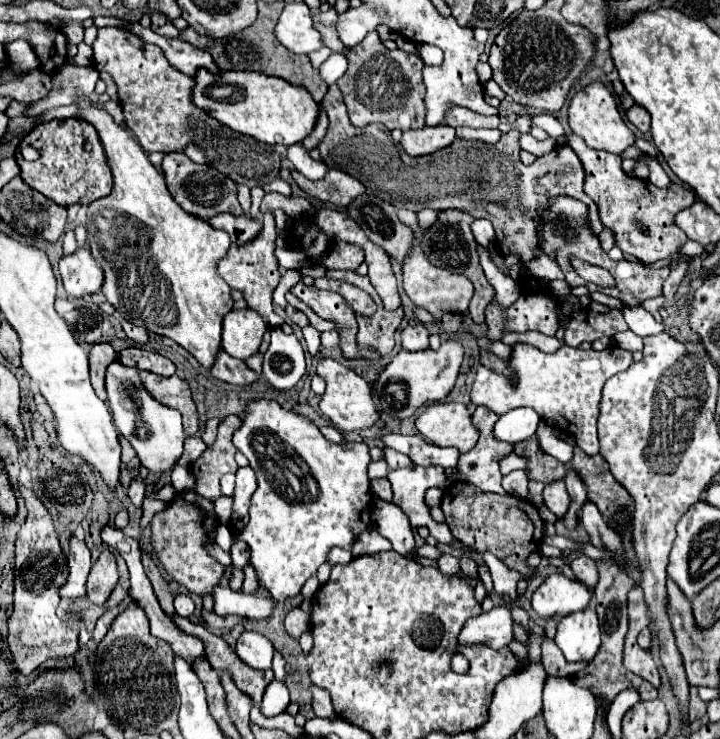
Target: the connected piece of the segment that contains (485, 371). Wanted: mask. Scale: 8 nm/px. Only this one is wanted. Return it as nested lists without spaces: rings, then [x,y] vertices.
[[[516,342],[514,354],[508,360],[514,372],[514,382],[508,376],[498,374],[486,366],[478,366],[476,380],[472,384],[472,404],[486,406],[498,416],[506,414],[518,406],[530,406],[544,420],[556,420],[560,428],[570,432],[578,446],[586,454],[598,452],[597,404],[602,398],[602,386],[610,376],[626,370],[632,364],[628,350],[610,346],[602,352],[580,350],[570,346],[560,346],[554,354],[546,354],[530,344]]]

